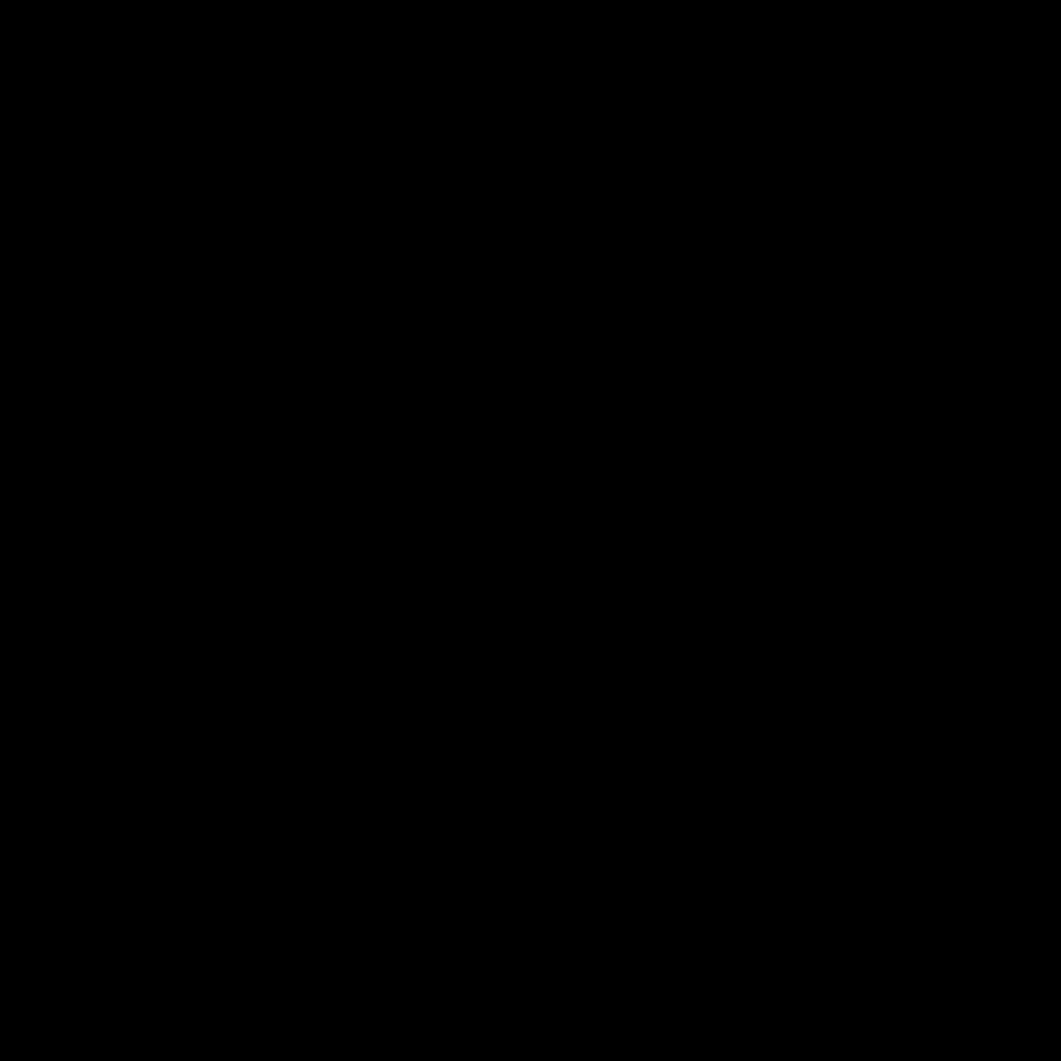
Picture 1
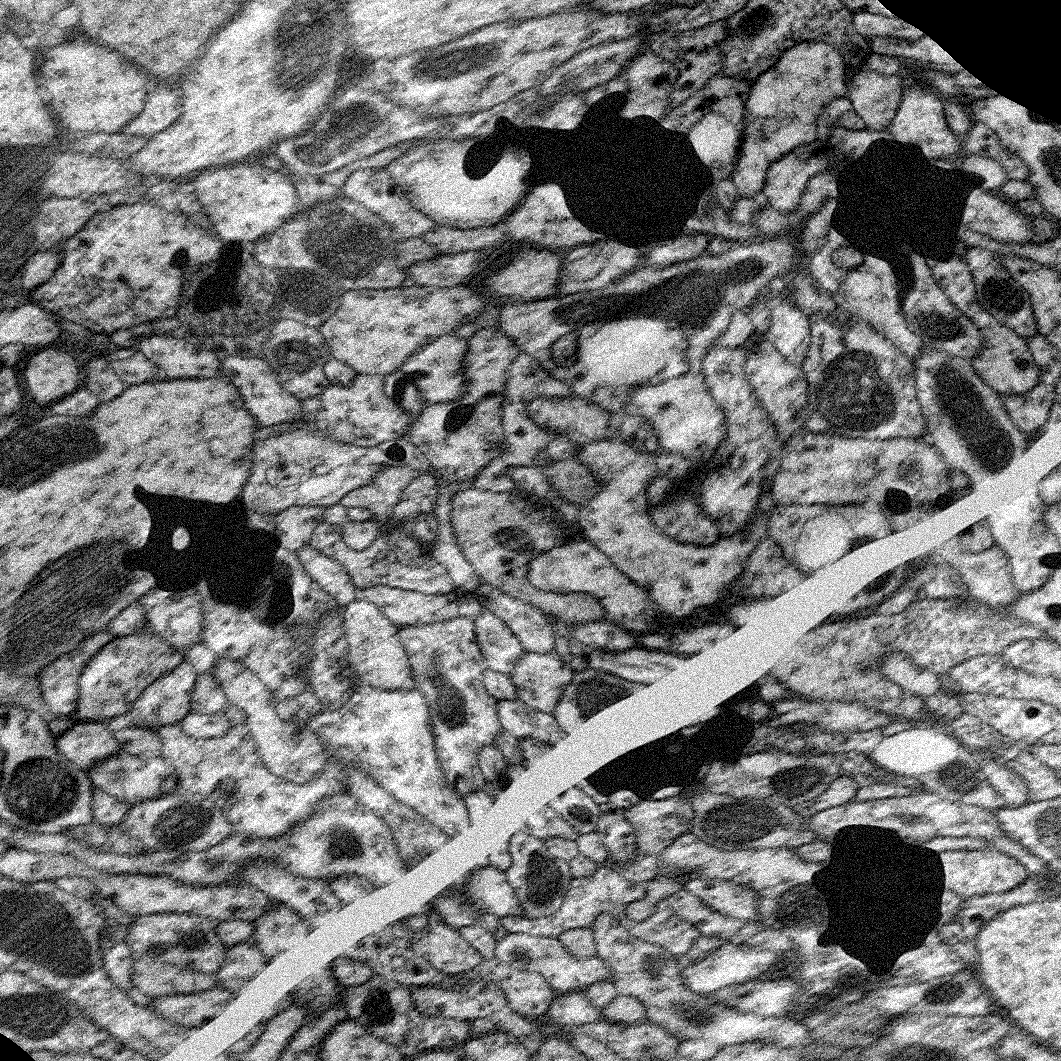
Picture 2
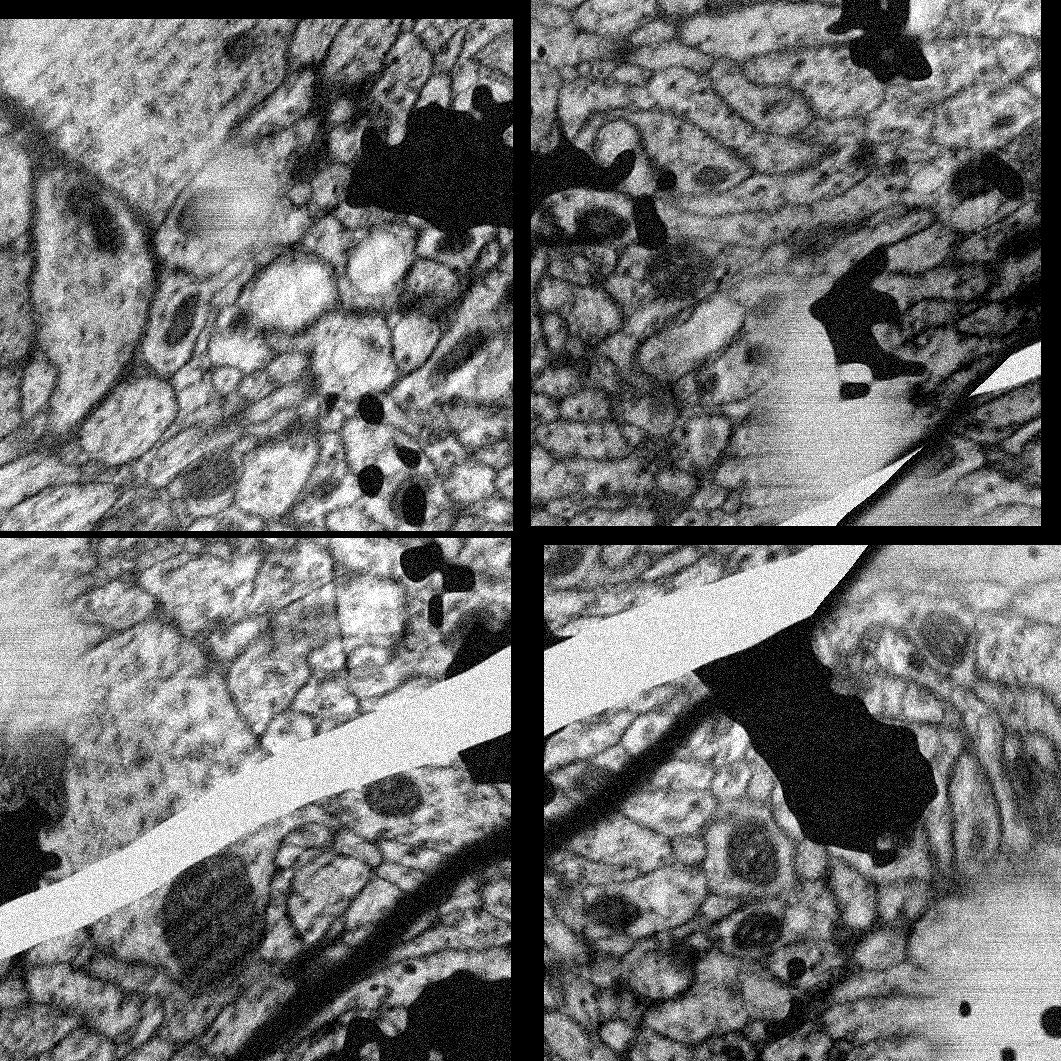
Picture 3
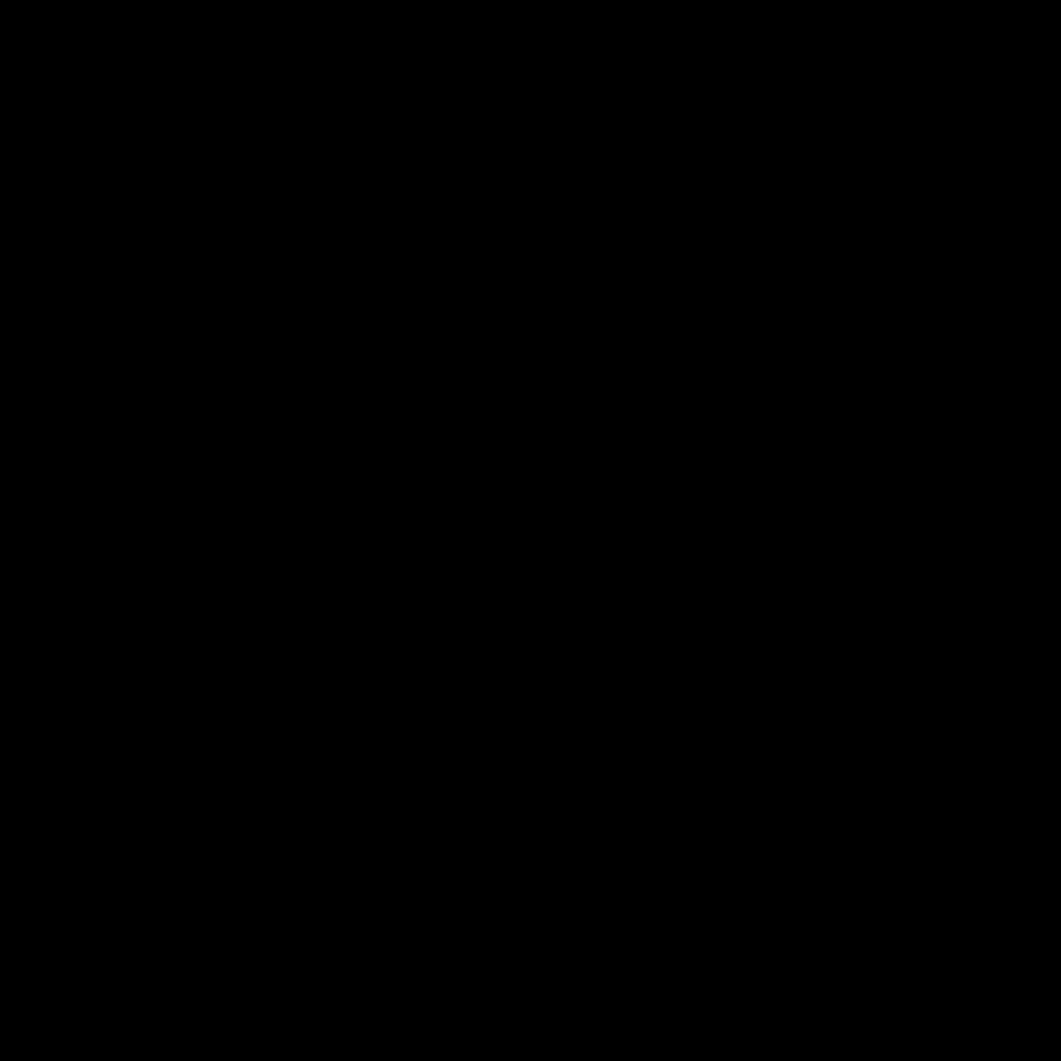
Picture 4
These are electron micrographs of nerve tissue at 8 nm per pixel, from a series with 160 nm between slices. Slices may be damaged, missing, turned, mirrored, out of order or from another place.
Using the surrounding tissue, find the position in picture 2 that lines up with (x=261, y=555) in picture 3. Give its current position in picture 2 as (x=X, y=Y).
(x=319, y=396)

